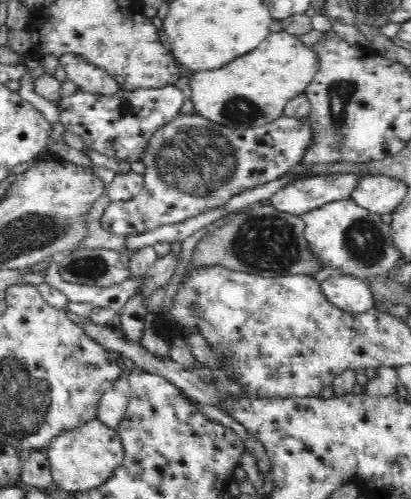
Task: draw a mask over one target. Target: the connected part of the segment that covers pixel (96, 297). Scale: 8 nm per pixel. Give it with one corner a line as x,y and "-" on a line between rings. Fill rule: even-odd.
55,259
50,262
46,282
68,295
70,301
90,301
95,306
110,307
116,313
120,313
131,297
144,290
147,280
148,273
143,273
143,275
132,275
123,283
106,288
67,283
57,272
57,259

